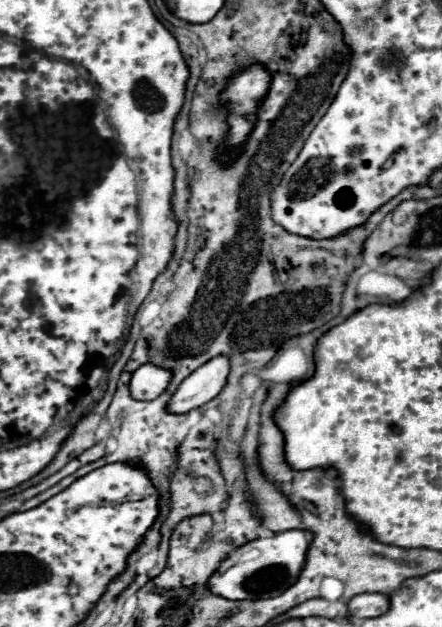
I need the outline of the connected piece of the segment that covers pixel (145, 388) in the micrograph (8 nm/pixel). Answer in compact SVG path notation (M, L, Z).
M147 363L133 373L129 381L129 391L131 397L137 401L151 401L167 389L169 381L171 375L167 375L167 371L159 371L159 367L151 367L151 363Z

